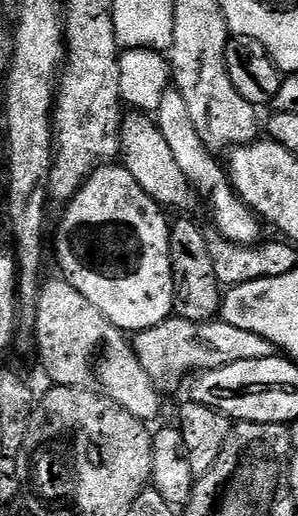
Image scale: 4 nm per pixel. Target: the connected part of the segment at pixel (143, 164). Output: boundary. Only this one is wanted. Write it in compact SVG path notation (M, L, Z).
M131 112L122 119L119 160L125 170L135 177L135 182L159 206L169 210L175 208L181 210L177 212L189 214L195 213L193 211L196 210L197 206L199 207L198 195L193 193L185 175L180 171L179 164L176 163L175 156L172 155L167 140L159 132L156 121L153 121L146 113Z

